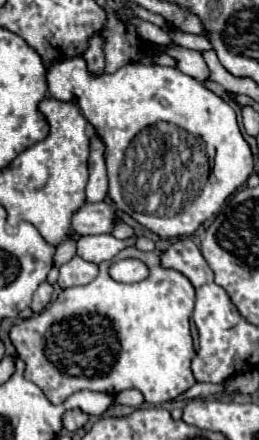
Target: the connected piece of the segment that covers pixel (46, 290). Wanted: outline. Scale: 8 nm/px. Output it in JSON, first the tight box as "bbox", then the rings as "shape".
{"bbox":[32,282,54,314],"shape":[[[42,282],[40,286],[38,286],[38,290],[34,292],[34,298],[32,298],[32,310],[34,310],[34,314],[38,314],[38,312],[42,312],[46,306],[48,306],[48,302],[50,302],[50,298],[52,298],[52,292],[54,292],[54,288],[52,288],[52,284],[48,284],[48,282]]]}

